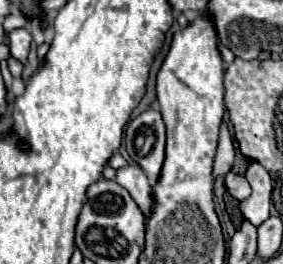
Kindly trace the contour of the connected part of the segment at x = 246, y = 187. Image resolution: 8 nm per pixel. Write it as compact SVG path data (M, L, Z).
M229 173L229 175L225 177L225 183L227 183L227 191L229 191L235 199L239 199L239 201L243 201L243 199L247 199L247 197L251 195L251 185L247 183L247 179L245 179L243 175Z

